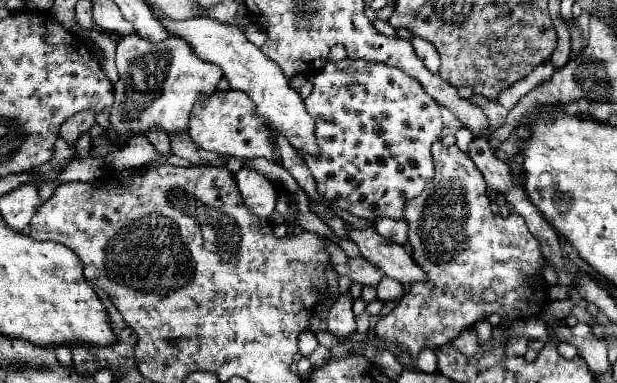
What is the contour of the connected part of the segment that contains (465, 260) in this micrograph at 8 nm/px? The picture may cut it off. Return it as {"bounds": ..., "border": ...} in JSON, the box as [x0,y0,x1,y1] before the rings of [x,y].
{"bounds":[376,141,548,353],"border":[[[440,141],[432,145],[434,179],[426,183],[420,197],[404,205],[404,221],[408,221],[408,243],[412,245],[414,263],[426,273],[424,281],[412,283],[400,305],[376,325],[376,337],[386,343],[402,343],[410,353],[418,353],[424,347],[436,349],[460,337],[462,331],[474,327],[478,321],[496,313],[500,317],[530,319],[540,317],[548,305],[546,285],[542,279],[542,267],[548,265],[540,251],[538,239],[528,231],[524,219],[510,211],[506,217],[492,213],[490,199],[486,195],[486,183],[472,159],[458,149],[458,145],[446,147]]]}

